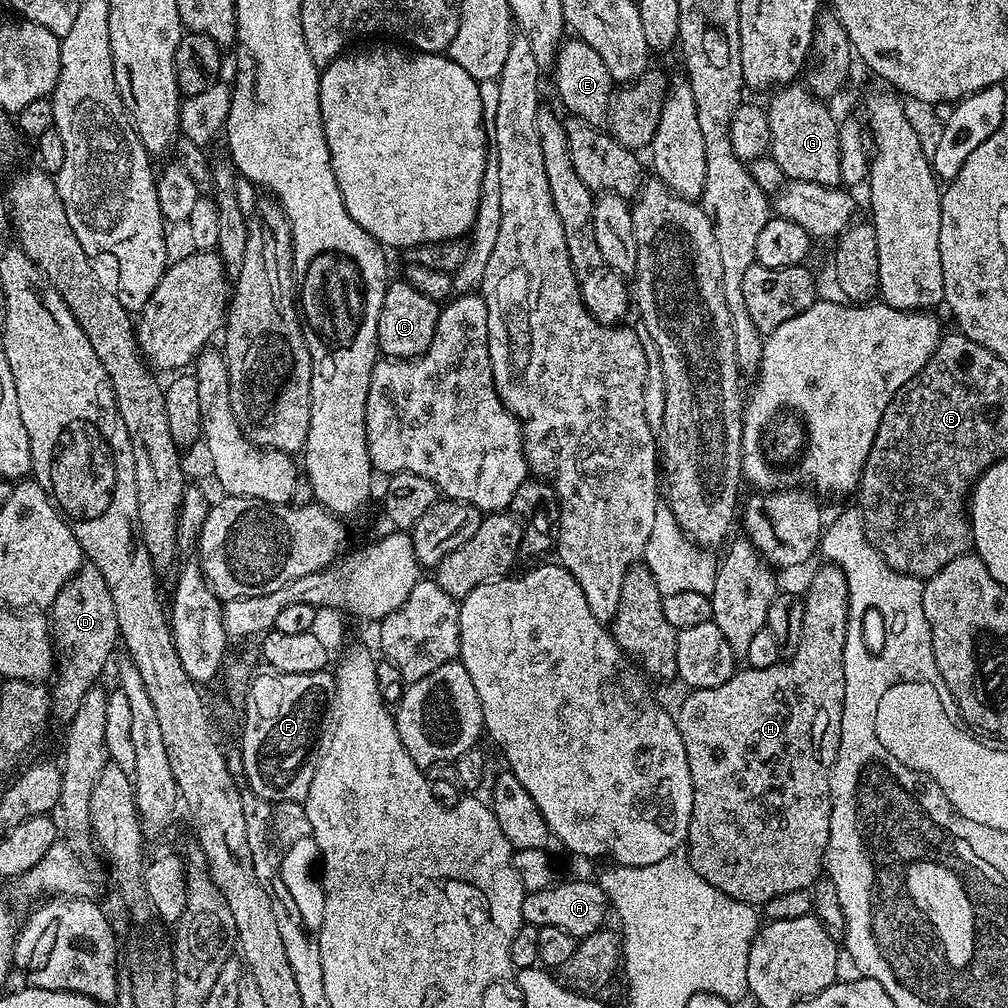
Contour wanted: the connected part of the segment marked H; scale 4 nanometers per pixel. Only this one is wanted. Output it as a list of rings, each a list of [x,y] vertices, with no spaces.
[[[825,563],[812,576],[808,584],[808,593],[803,593],[804,613],[802,614],[802,634],[798,638],[798,650],[790,657],[781,659],[780,663],[765,668],[741,667],[722,686],[713,688],[697,688],[689,691],[688,697],[680,704],[680,713],[674,719],[682,734],[682,742],[686,746],[686,758],[690,766],[690,782],[694,790],[694,806],[690,814],[690,826],[686,851],[688,860],[694,870],[710,886],[722,890],[730,898],[743,904],[765,906],[771,899],[790,891],[812,888],[822,876],[826,864],[828,839],[830,838],[830,814],[832,813],[832,791],[830,778],[832,767],[840,745],[840,723],[842,722],[842,706],[846,694],[844,681],[844,646],[848,643],[848,587],[842,570],[834,564]]]

